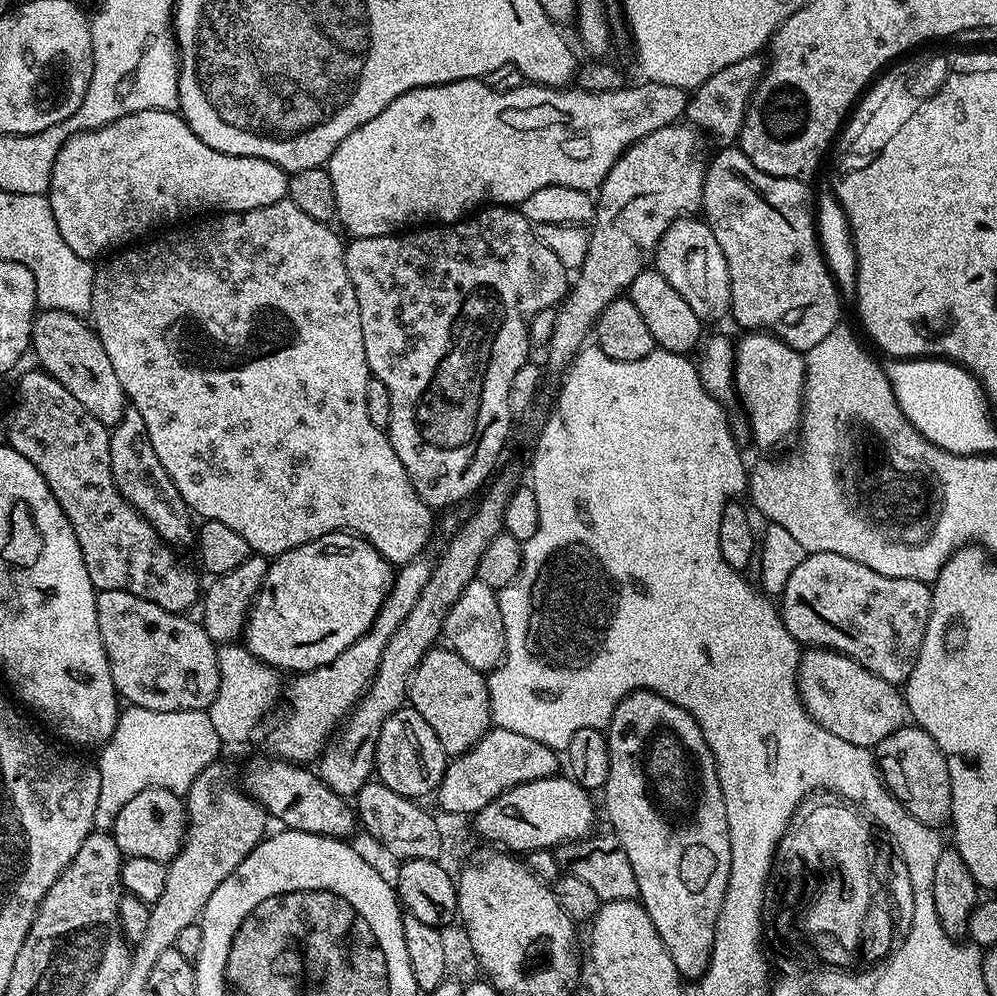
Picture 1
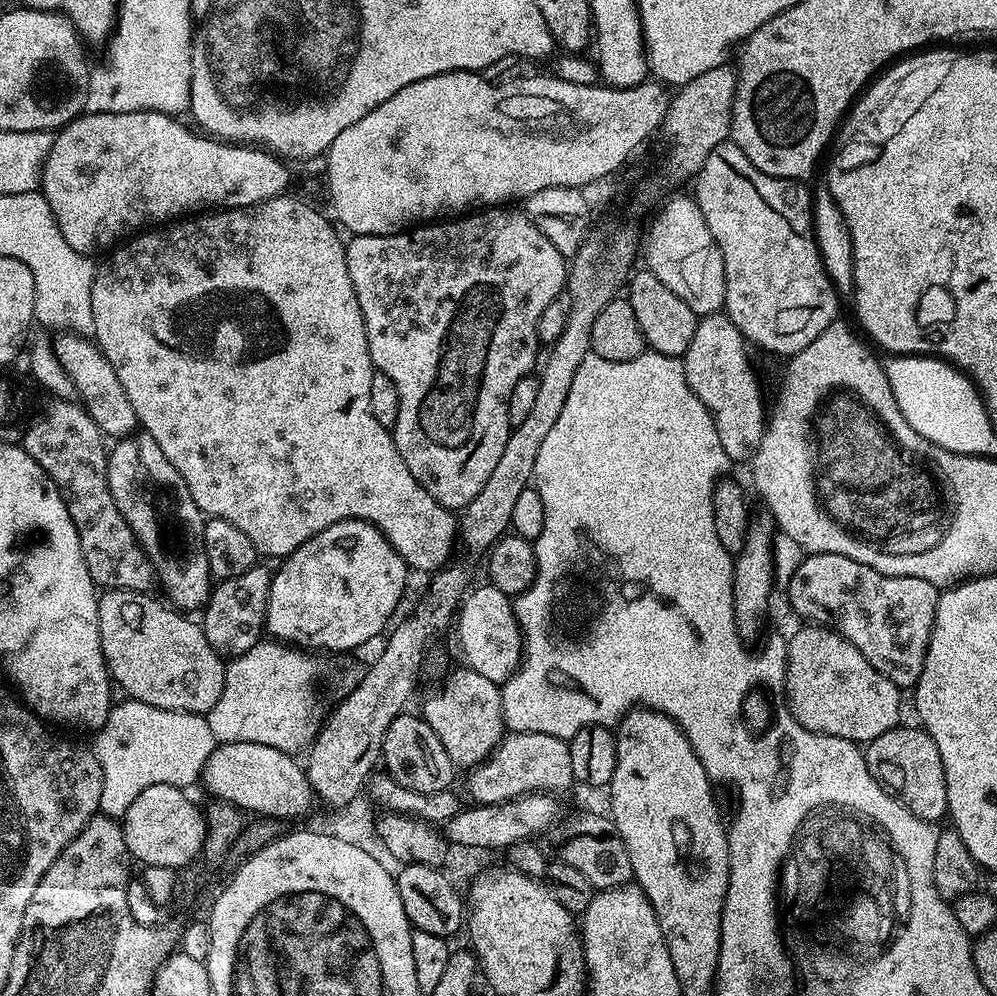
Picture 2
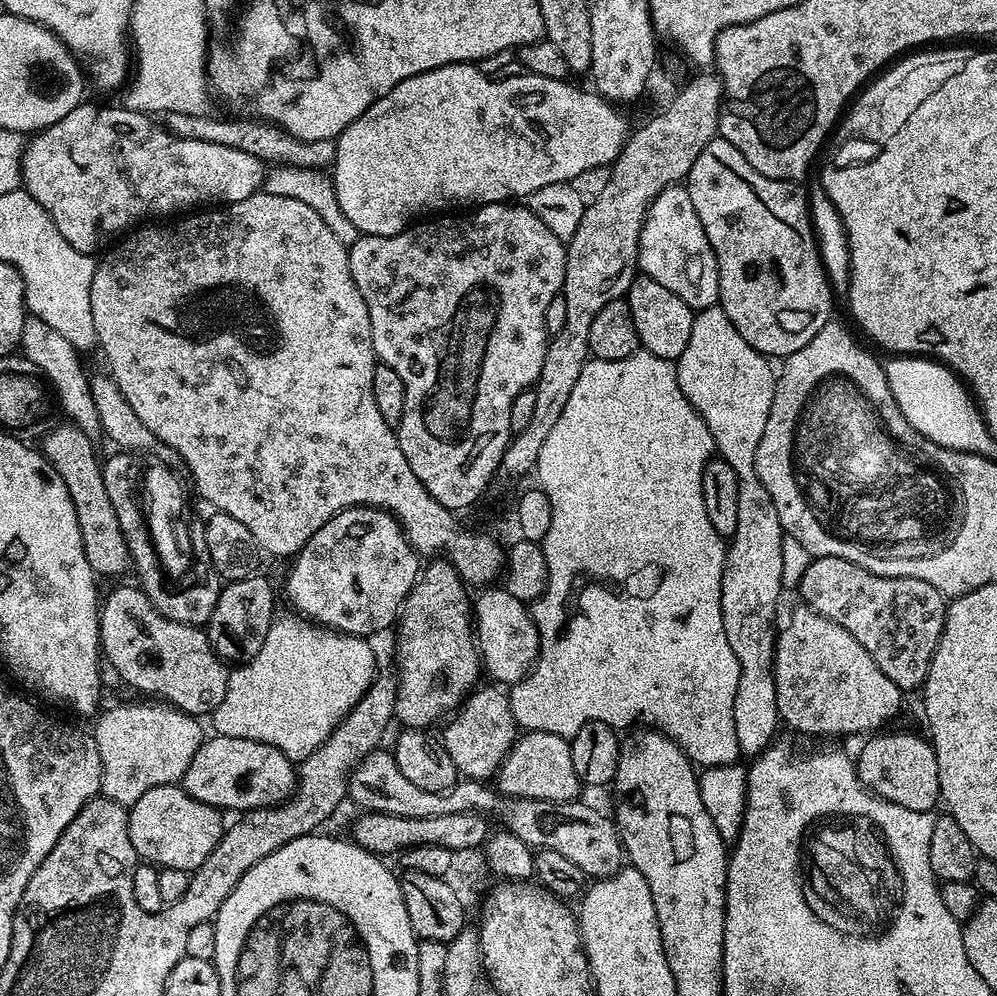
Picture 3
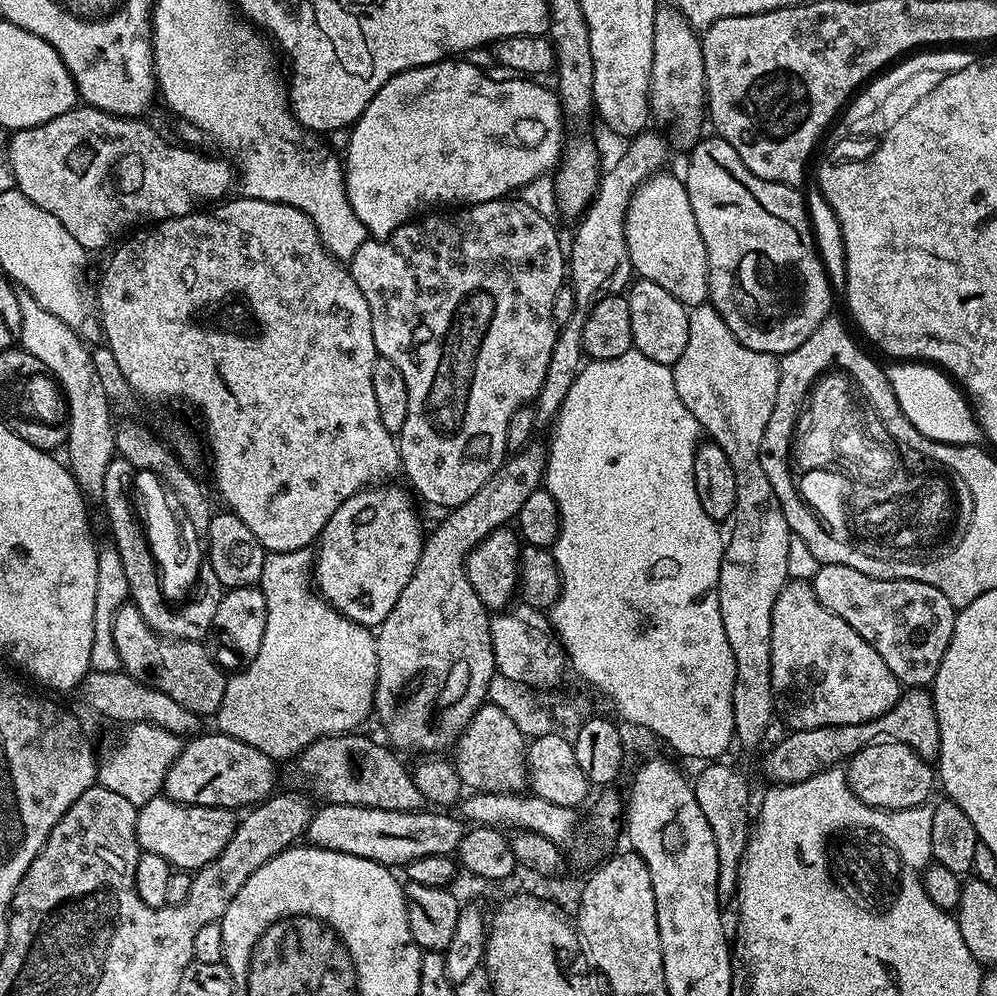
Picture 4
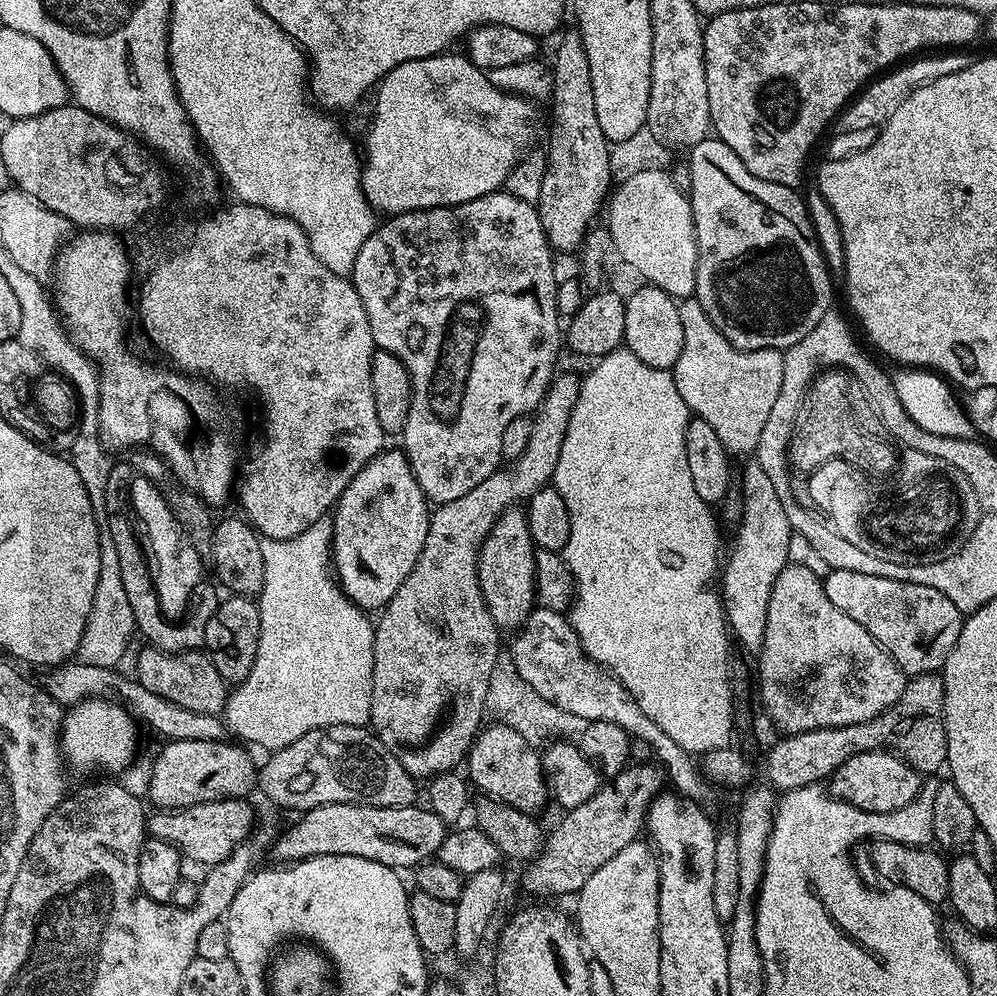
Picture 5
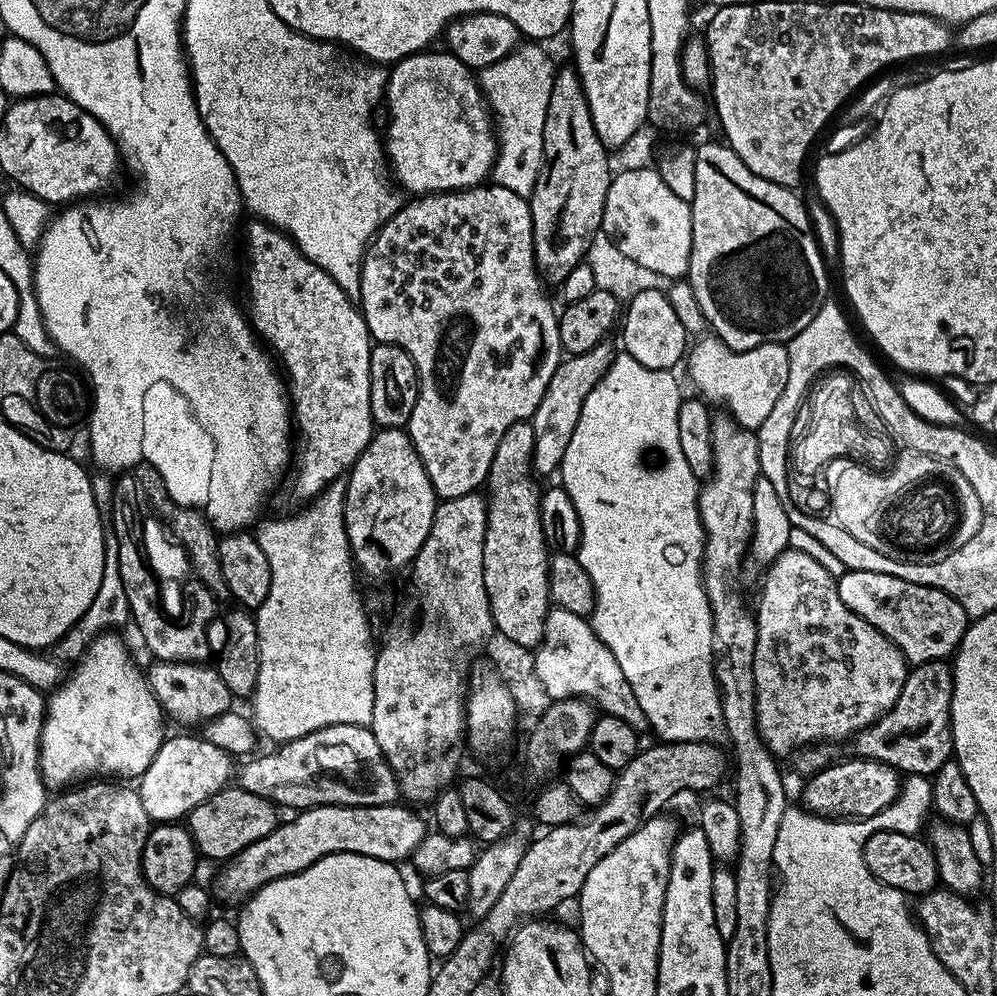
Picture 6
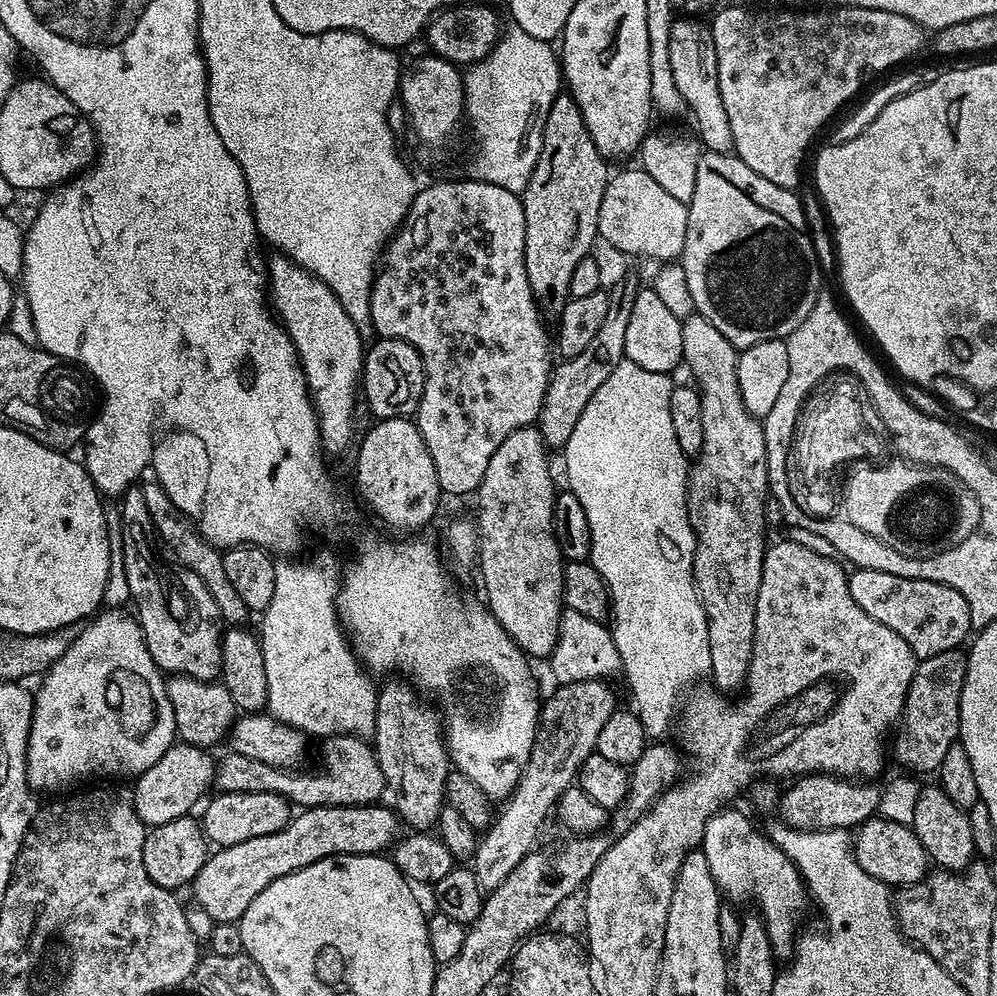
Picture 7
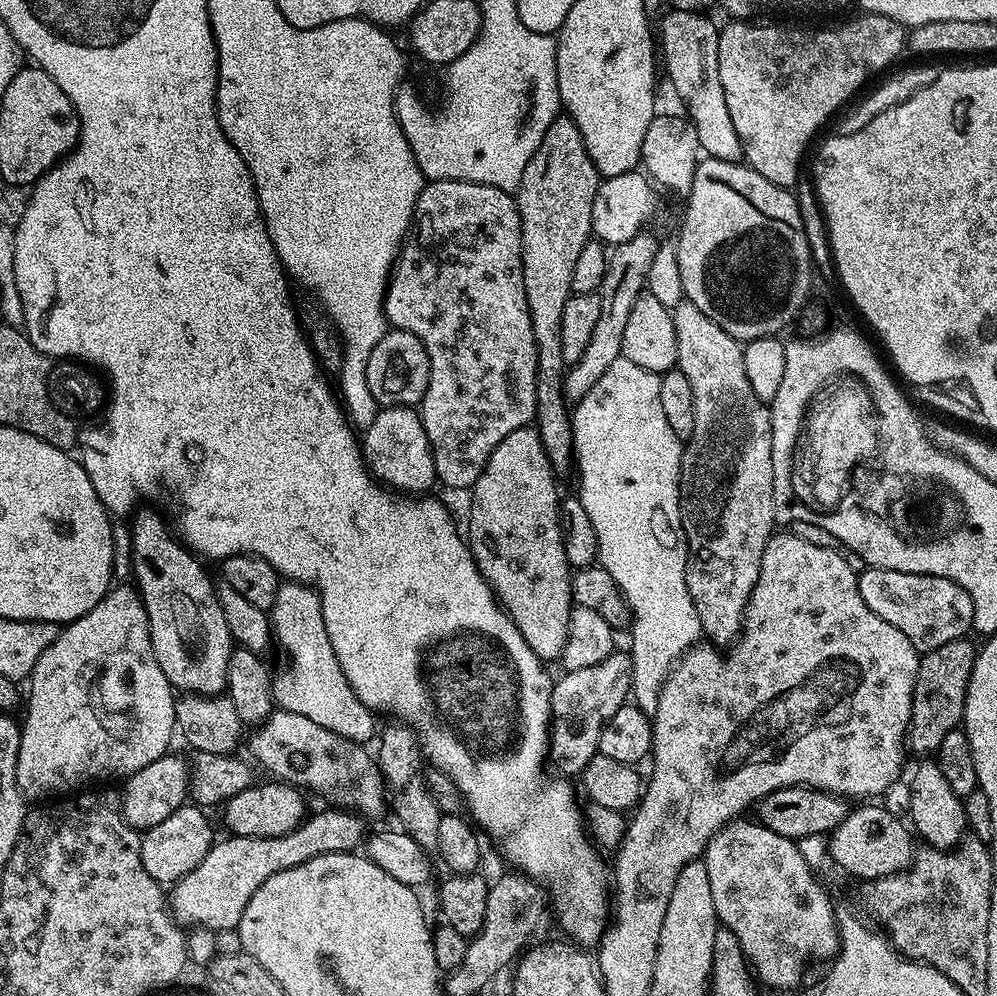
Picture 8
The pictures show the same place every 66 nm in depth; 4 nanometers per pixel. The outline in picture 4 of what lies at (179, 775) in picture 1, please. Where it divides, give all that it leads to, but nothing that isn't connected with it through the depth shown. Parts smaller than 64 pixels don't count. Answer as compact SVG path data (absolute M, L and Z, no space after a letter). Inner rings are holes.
M147 722L131 723L125 730L127 731L121 736L116 746L105 757L101 757L97 769L97 779L101 787L121 794L122 798L126 798L128 802L139 808L150 798L161 793L165 776L183 748L184 742L174 733Z

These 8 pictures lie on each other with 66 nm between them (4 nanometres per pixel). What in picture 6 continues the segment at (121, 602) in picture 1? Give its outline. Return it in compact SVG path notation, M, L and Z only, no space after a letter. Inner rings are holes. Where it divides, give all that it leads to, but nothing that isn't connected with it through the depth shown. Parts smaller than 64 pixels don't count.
M156 660L149 668L146 668L146 675L150 690L154 698L158 698L161 708L164 709L165 717L172 719L173 716L182 724L203 726L233 707L232 692L226 686L226 682L222 682L215 667L207 663L191 664L173 660Z

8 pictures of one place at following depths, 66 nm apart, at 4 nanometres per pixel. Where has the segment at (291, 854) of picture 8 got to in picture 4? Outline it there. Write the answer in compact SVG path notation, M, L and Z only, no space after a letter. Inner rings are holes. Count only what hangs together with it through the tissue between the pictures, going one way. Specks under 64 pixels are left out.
M330 803L320 807L324 808L317 807L312 821L308 823L306 840L309 845L342 854L354 854L358 858L389 866L407 866L414 858L452 856L466 831L465 825L455 815L448 816L452 814L444 810L395 812Z

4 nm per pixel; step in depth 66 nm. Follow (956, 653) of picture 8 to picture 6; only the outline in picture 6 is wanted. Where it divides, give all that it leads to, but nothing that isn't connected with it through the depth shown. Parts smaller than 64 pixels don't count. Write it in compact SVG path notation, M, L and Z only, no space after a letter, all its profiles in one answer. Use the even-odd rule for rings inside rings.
M948 660L915 665L891 710L851 737L851 755L862 760L881 760L908 776L935 776L939 768L954 756L950 714L953 694L954 678Z

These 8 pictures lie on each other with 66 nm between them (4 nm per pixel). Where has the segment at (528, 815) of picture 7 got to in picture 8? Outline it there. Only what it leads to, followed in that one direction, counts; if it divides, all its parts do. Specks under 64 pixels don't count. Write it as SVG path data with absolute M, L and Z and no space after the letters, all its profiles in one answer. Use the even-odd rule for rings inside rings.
M613 650L608 657L602 662L598 662L594 666L582 666L582 670L574 670L573 672L565 671L561 680L557 679L552 685L552 722L548 733L548 760L557 768L557 773L563 774L565 777L572 778L572 775L583 773L586 762L590 762L590 758L594 758L599 752L598 738L602 738L602 726L606 726L606 722L614 714L614 710L618 710L629 699L632 690L632 658L627 651Z

